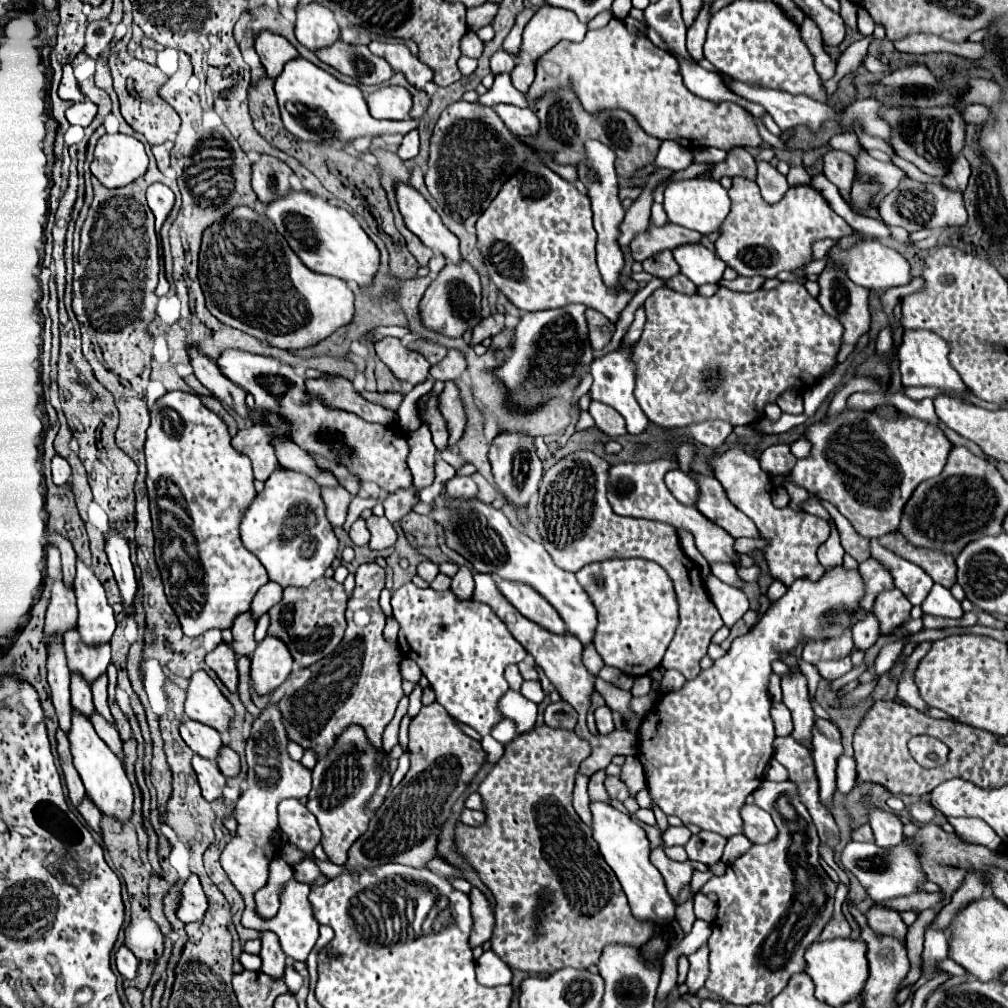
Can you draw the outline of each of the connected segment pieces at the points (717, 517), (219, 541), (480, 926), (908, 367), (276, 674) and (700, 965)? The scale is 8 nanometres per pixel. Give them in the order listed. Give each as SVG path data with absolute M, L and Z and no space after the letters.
M692 474L692 478L696 480L696 486L700 490L696 500L696 510L700 514L708 516L710 522L724 528L728 534L732 534L732 538L758 538L758 528L754 526L754 522L750 522L746 514L732 506L716 478L712 478L710 474Z
M166 392L160 400L156 400L154 410L150 410L150 428L148 428L148 438L146 438L144 450L146 450L146 464L148 464L146 486L148 486L152 510L156 510L156 498L158 498L156 496L158 488L154 488L154 484L168 480L180 488L182 498L188 506L188 516L192 518L190 530L196 540L194 544L196 544L198 568L200 568L198 574L190 572L190 570L180 572L182 564L178 564L176 558L170 556L170 552L166 548L166 540L156 540L158 542L156 544L156 560L158 560L158 568L162 572L166 598L180 620L182 632L190 638L198 638L212 628L218 628L218 630L232 628L236 616L248 612L254 594L258 592L260 586L264 586L268 582L268 574L266 574L264 566L260 564L258 558L254 558L252 552L248 552L244 548L244 544L240 540L240 530L238 530L244 510L250 506L250 502L256 496L250 460L232 448L226 424L220 422L220 418L214 412L204 408L200 398L190 392Z
M472 888L470 902L472 902L472 922L474 922L470 934L470 946L476 948L482 946L486 940L490 940L494 928L494 916L486 896L478 888Z
M904 330L902 344L898 348L898 360L900 360L900 376L904 386L936 386L946 390L950 396L960 398L960 392L966 390L964 382L960 380L958 372L950 366L948 360L950 346L930 330Z
M266 636L250 658L250 678L258 696L274 692L292 670L292 656L284 642Z
M704 944L694 954L688 956L690 972L688 972L688 978L686 978L686 986L690 988L690 994L694 994L698 988L702 988L708 974L710 974L710 970L708 970L708 954L710 954L710 948L708 948L708 944Z

